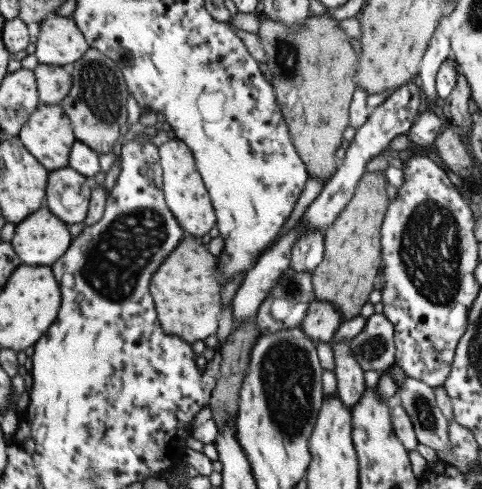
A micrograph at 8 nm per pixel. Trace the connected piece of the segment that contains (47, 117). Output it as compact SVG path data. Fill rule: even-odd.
M40 104L23 124L17 137L21 139L27 152L31 153L48 172L68 166L69 152L77 140L70 119L59 104Z

